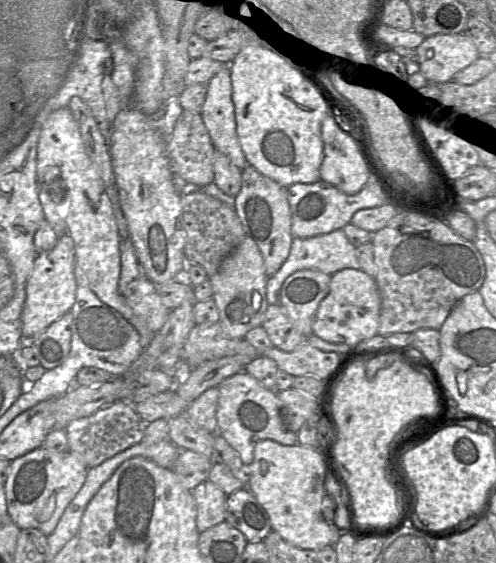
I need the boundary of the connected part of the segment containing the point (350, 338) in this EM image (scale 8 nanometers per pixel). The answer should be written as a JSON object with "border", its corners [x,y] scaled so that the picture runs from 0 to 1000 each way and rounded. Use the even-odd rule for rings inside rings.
{"border":[[[698,476],[667,488],[663,519],[645,536],[629,591],[671,611],[718,615],[762,593],[768,528],[756,496],[728,478]]]}

